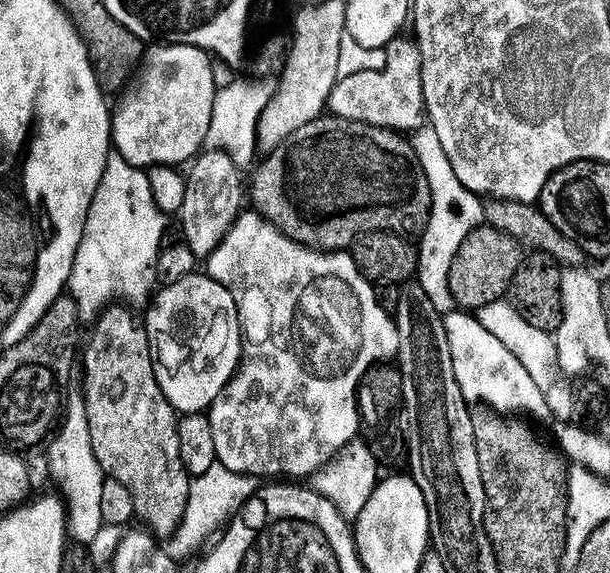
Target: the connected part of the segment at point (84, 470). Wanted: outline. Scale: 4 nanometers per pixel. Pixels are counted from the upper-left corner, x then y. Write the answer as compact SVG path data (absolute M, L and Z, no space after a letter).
M75 393L67 395L65 417L61 422L61 429L54 435L55 443L54 438L50 443L52 446L47 454L47 462L51 465L51 478L59 485L58 493L67 508L70 537L78 545L90 547L104 526L101 516L101 492L105 475L101 464L97 464L97 456L93 456L93 436L89 436L87 399L82 393Z

